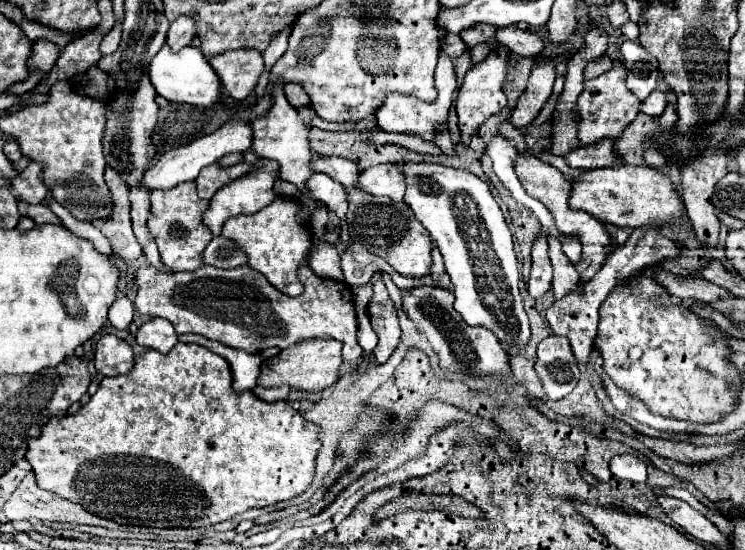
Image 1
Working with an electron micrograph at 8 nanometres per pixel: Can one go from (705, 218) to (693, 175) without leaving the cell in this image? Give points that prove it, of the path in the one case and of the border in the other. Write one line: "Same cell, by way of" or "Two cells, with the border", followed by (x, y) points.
Same cell, by way of (700, 197)

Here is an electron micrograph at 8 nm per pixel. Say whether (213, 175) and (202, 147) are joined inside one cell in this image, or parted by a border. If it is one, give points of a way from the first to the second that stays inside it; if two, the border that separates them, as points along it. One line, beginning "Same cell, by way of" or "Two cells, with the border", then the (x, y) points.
Two cells, with the border (196, 181), (199, 172), (202, 172), (203, 168), (206, 168), (207, 166), (210, 166), (214, 163), (218, 163)

